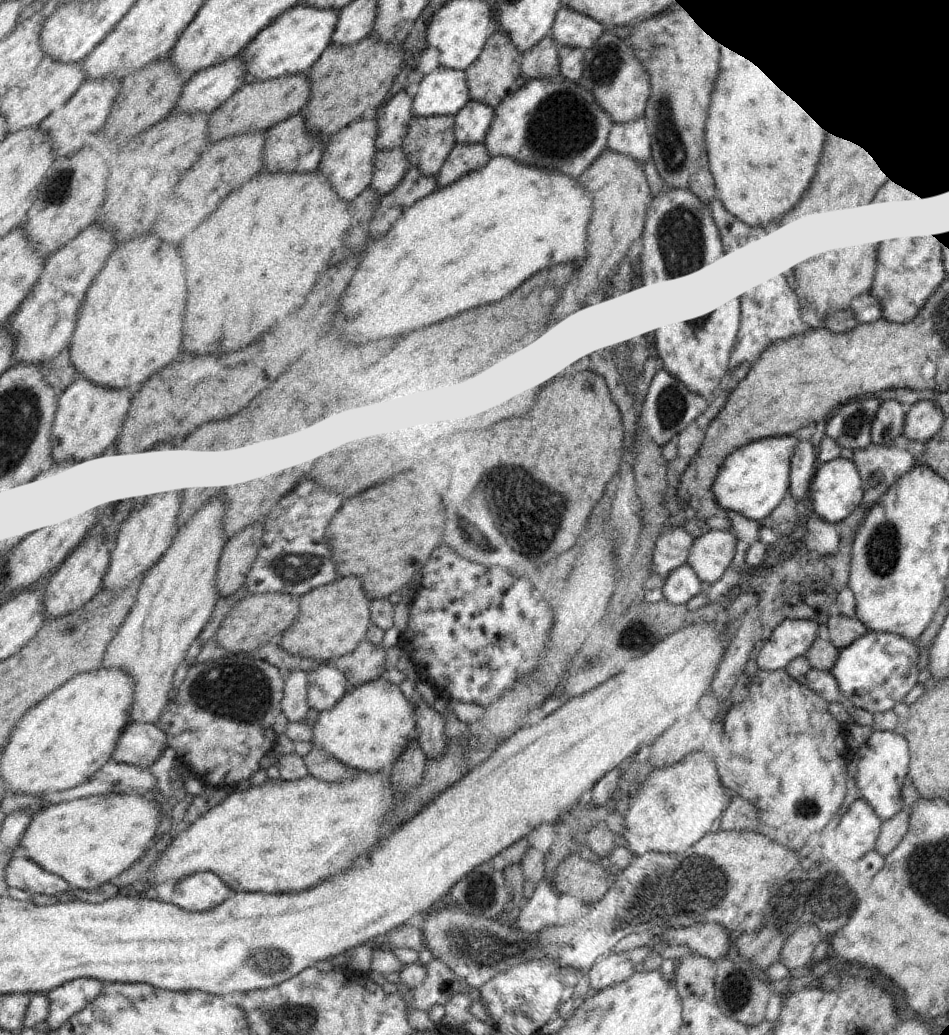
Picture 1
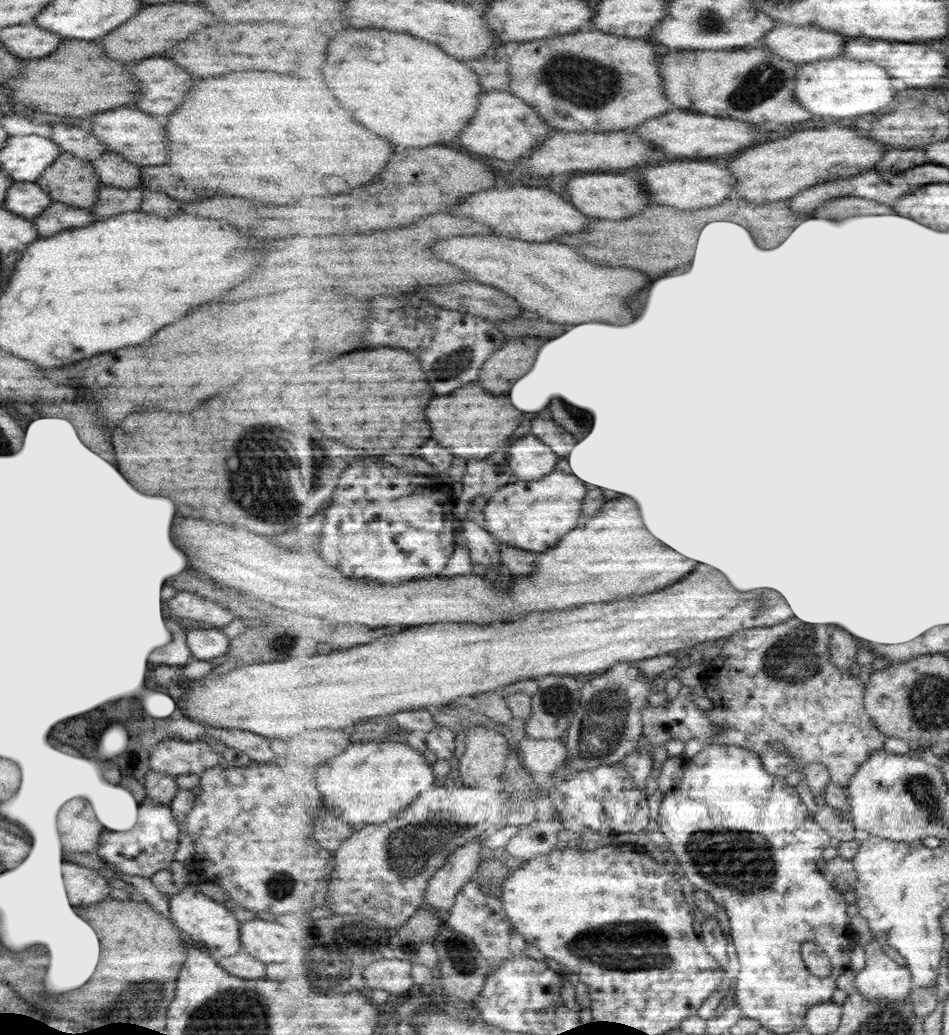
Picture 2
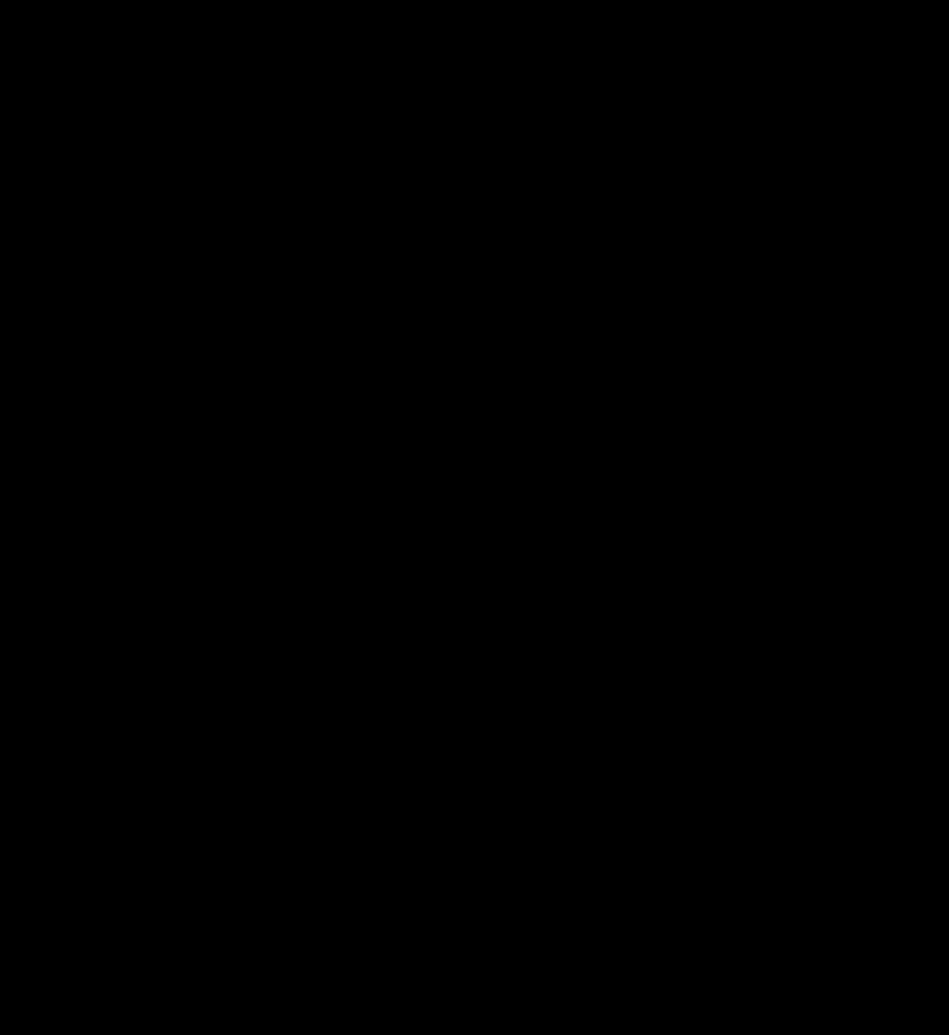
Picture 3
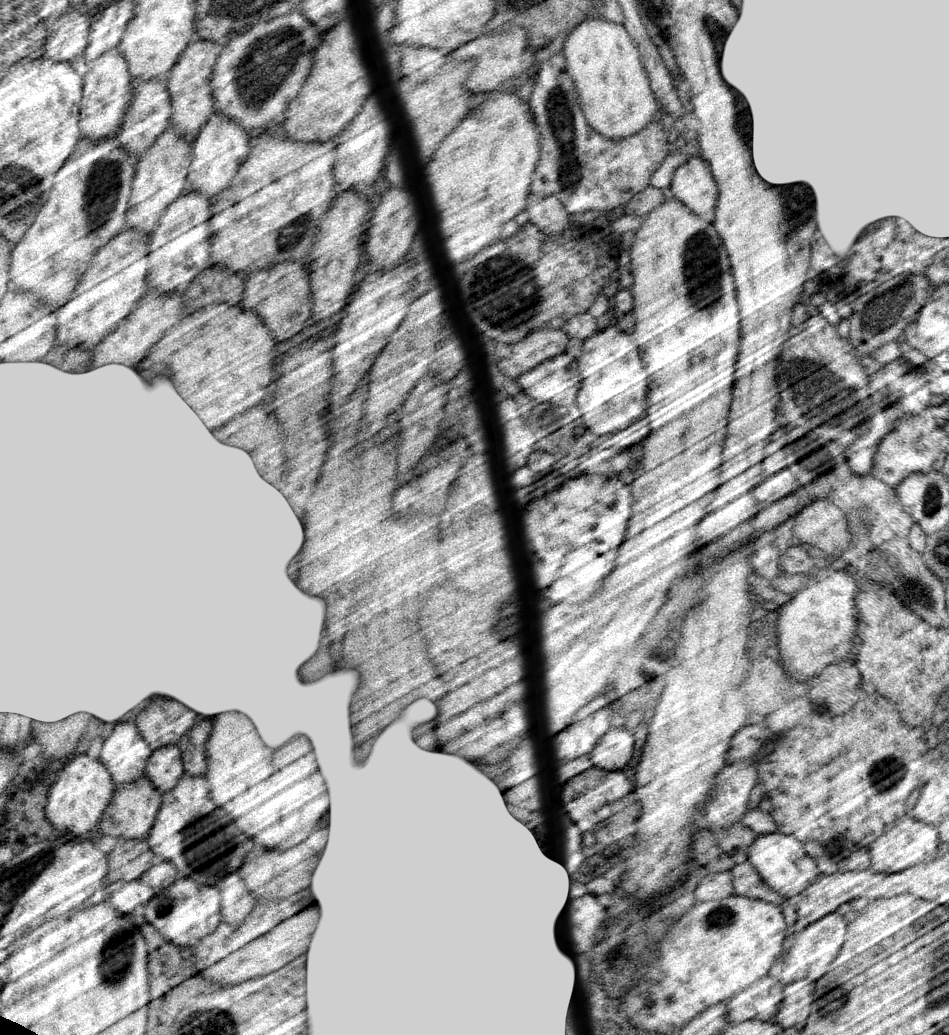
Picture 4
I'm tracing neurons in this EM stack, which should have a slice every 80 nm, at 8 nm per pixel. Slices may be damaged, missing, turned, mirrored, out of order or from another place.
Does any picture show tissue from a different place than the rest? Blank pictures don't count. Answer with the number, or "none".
none

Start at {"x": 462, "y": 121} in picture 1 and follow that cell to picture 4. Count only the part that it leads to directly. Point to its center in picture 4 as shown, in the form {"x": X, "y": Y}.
{"x": 165, "y": 769}

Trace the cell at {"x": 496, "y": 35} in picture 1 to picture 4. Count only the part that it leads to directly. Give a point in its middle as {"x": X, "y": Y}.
{"x": 130, "y": 814}

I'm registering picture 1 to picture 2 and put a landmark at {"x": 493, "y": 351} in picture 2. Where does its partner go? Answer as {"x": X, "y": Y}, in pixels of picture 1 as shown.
{"x": 272, "y": 585}

